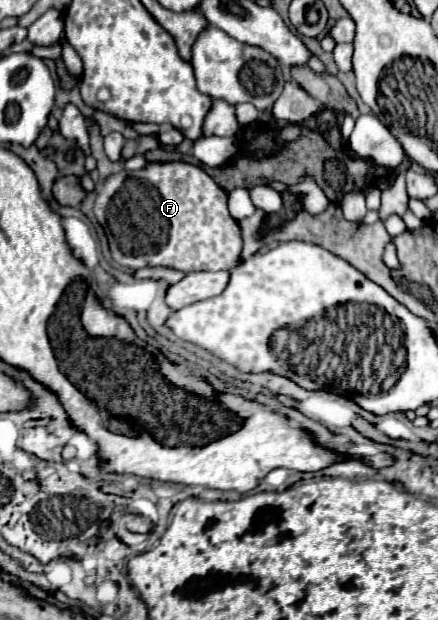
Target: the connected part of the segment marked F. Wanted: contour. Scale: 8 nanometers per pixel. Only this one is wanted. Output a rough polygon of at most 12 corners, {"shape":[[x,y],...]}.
{"shape":[[197,165],[111,175],[93,213],[125,267],[231,271],[241,229]]}

